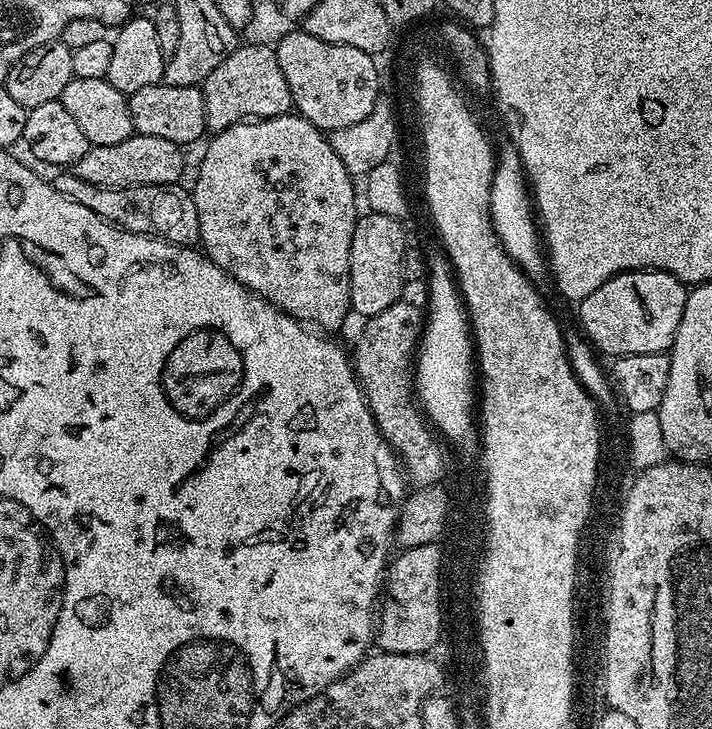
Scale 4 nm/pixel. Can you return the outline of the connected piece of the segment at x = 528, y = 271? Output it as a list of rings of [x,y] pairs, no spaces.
[[[506,138],[496,142],[497,157],[493,167],[491,184],[491,220],[496,237],[504,252],[519,267],[521,272],[535,285],[538,293],[546,296],[552,290],[552,279],[548,262],[542,251],[542,242],[534,215],[532,198],[526,181],[526,173],[520,158],[519,147]]]

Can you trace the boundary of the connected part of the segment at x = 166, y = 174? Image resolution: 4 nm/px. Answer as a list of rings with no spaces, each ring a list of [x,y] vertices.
[[[134,134],[114,146],[91,145],[78,162],[70,165],[70,171],[86,182],[103,188],[129,188],[130,186],[150,186],[151,184],[174,184],[184,172],[184,156],[181,145],[166,138],[154,138]]]

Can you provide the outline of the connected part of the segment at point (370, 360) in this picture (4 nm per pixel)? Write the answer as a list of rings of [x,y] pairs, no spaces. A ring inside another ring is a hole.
[[[401,298],[382,310],[382,314],[367,317],[350,359],[378,430],[396,453],[407,479],[411,483],[413,480],[416,488],[422,488],[429,481],[442,478],[445,471],[441,467],[436,433],[414,395],[414,353],[422,331],[422,312],[416,308],[419,307],[415,303]]]

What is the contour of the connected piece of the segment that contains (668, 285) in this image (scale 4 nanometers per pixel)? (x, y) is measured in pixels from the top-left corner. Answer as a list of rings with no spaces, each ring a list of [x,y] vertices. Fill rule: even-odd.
[[[641,270],[639,272],[619,272],[614,278],[602,282],[594,294],[579,301],[580,324],[584,327],[583,335],[597,349],[609,352],[609,357],[629,356],[630,354],[667,353],[672,347],[678,322],[682,322],[682,310],[688,301],[689,289],[678,278],[668,272]]]

